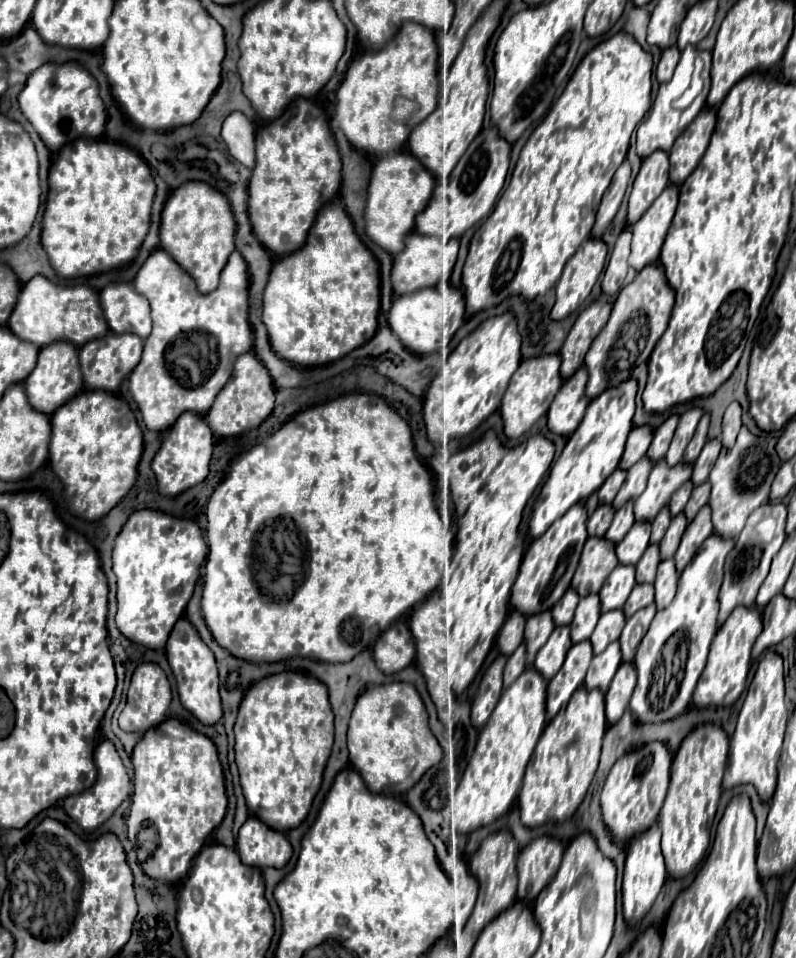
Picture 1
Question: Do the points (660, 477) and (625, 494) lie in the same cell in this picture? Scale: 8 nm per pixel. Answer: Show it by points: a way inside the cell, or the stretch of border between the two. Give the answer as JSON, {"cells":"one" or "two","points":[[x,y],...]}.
{"cells":"two","points":[[633,500],[636,500],[646,490],[647,482],[650,473],[652,472],[653,464]]}

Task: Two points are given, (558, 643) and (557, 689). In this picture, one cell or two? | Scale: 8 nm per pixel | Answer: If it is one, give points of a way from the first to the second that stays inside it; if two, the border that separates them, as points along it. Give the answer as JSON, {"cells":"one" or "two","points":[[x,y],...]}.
{"cells":"two","points":[[548,682],[562,668],[566,655],[573,647],[573,644]]}

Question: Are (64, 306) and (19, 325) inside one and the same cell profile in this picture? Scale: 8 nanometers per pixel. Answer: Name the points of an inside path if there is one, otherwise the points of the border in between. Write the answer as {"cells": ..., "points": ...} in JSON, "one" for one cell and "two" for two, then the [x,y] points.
{"cells":"one","points":[[27,328]]}

